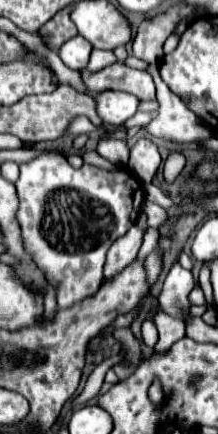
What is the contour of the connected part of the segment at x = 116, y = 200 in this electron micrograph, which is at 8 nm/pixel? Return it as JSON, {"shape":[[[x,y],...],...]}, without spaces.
{"shape":[[[40,154],[30,162],[20,164],[20,178],[16,182],[16,188],[20,198],[20,208],[16,212],[16,218],[22,230],[24,250],[38,264],[38,268],[42,268],[46,282],[54,286],[58,308],[72,306],[74,302],[92,296],[104,280],[102,270],[110,244],[116,238],[124,236],[140,214],[140,206],[144,202],[142,184],[126,170],[108,172],[90,164],[84,164],[82,168],[76,170],[63,155]]]}

